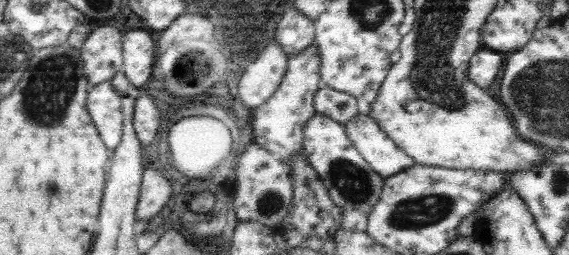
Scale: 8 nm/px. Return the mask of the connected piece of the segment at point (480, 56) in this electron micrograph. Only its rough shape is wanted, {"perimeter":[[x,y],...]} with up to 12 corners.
{"perimeter":[[480,48],[469,60],[468,78],[488,92],[505,55]]}

